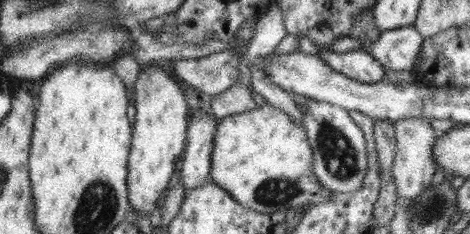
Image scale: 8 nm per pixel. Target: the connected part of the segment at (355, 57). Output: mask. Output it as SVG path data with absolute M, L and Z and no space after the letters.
M323 49L317 55L331 69L335 69L347 78L357 80L357 82L373 84L384 81L385 70L373 56L365 51L353 50L337 54Z

